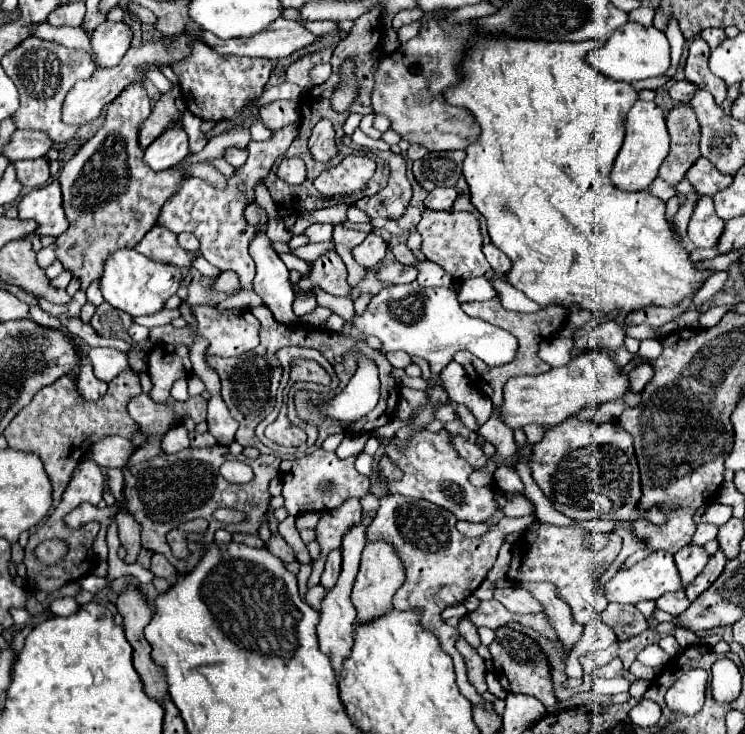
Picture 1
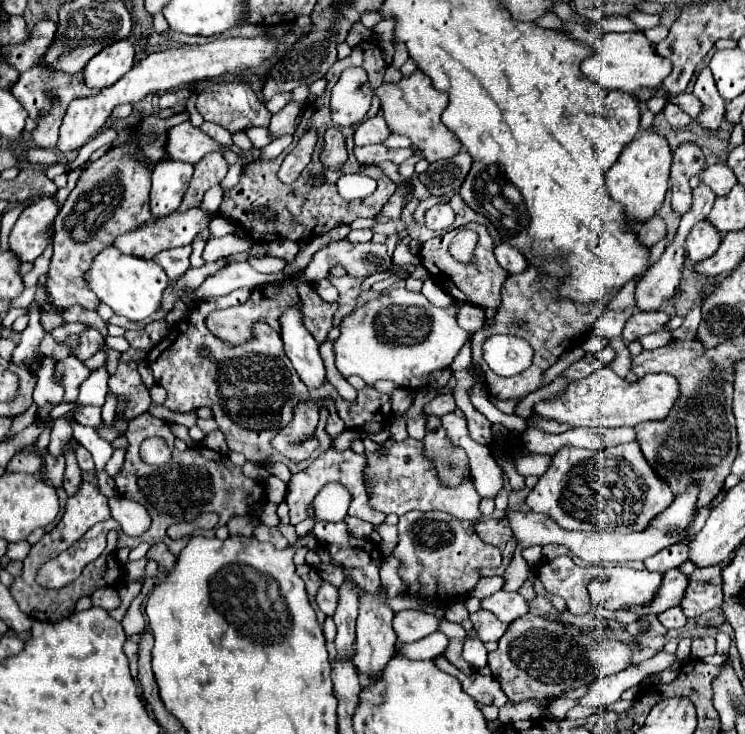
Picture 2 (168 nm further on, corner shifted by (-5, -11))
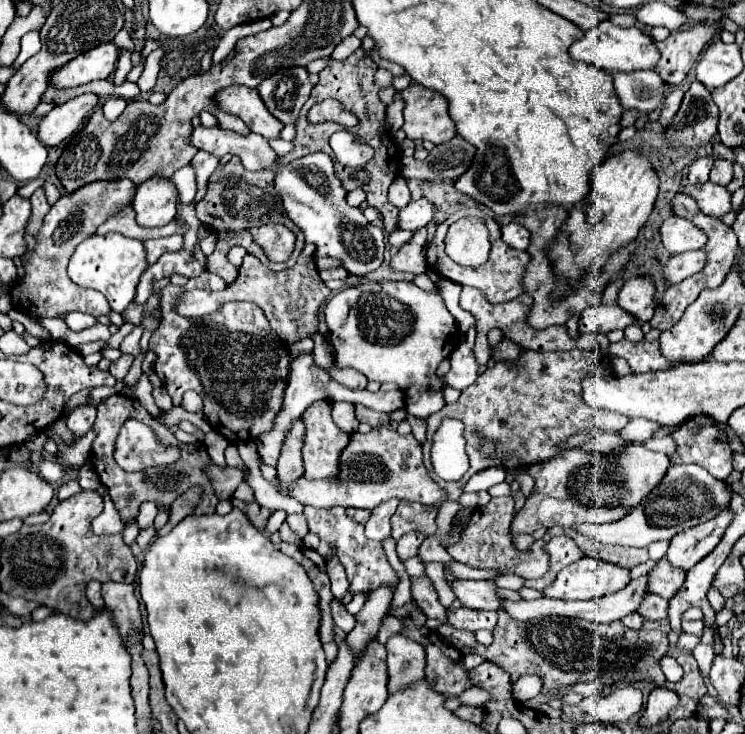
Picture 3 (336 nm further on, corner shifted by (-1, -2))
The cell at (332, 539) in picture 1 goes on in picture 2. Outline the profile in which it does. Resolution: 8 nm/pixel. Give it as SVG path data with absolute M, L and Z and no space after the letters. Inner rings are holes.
M344 517L344 523L348 525L348 531L354 535L354 537L370 537L374 525L368 523L368 521L362 521L358 517Z

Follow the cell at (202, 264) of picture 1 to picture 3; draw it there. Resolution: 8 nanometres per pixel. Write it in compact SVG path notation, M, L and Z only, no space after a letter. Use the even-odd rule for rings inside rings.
M198 152L198 154L192 158L190 166L192 166L194 172L196 172L196 184L198 184L198 192L196 192L194 200L192 200L192 202L196 204L196 202L202 200L204 194L206 194L210 176L214 174L214 170L216 170L216 166L218 166L218 158L212 156L212 154L208 154L208 152ZM196 198L198 198L198 200L196 200Z

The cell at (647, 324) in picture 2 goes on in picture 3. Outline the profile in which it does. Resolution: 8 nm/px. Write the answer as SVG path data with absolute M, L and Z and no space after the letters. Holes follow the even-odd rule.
M596 306L596 308L586 308L580 314L578 320L578 328L580 334L586 332L610 332L610 330L624 330L626 326L634 324L634 318L630 318L630 314L626 314L626 310L622 310L620 306Z

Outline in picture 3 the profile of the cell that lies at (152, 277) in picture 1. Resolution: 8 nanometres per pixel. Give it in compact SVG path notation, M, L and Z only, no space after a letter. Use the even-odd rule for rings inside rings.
M94 234L92 238L86 238L72 254L68 276L82 288L92 288L102 292L112 310L124 312L126 306L134 300L138 278L144 274L146 266L148 262L146 262L144 242L130 240L122 234L106 234L106 236Z

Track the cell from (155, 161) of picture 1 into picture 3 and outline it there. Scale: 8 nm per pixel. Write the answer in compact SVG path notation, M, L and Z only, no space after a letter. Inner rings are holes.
M152 176L136 190L132 208L136 210L136 220L142 226L164 226L176 216L178 188L172 178Z

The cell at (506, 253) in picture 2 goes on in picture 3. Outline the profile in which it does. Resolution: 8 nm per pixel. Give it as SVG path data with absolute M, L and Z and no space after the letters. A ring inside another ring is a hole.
M510 222L506 226L502 226L502 240L516 250L526 250L528 242L530 242L530 232L518 224L518 222Z

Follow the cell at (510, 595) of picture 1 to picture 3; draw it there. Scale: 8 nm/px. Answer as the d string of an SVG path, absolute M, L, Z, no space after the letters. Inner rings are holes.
M456 580L452 584L454 594L458 600L474 610L500 610L498 602L502 598L498 596L498 586L490 580Z

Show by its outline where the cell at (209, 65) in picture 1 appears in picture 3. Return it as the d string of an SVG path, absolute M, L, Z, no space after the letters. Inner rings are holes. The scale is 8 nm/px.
M228 86L216 92L214 104L218 110L242 118L252 132L262 134L264 138L278 138L282 130L282 122L278 122L278 118L266 110L258 90L246 86Z

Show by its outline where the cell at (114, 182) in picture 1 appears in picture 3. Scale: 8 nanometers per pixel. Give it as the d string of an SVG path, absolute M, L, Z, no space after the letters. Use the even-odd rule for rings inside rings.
M118 180L118 182L90 182L90 186L78 188L74 194L64 194L60 200L50 208L50 212L44 218L44 224L38 234L36 252L30 258L26 266L26 278L22 284L14 284L12 292L12 304L16 310L28 314L28 316L52 316L62 318L68 312L86 312L92 316L108 314L110 306L106 298L100 292L78 288L66 274L66 266L70 262L70 256L74 254L76 246L96 234L98 226L118 214L118 210L132 204L136 194L136 186L130 180Z

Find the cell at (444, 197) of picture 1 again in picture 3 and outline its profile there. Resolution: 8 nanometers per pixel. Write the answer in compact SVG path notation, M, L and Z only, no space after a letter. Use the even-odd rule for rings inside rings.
M420 198L416 202L410 202L404 210L400 210L400 228L402 230L418 230L426 224L430 224L436 216L436 206L426 200Z

